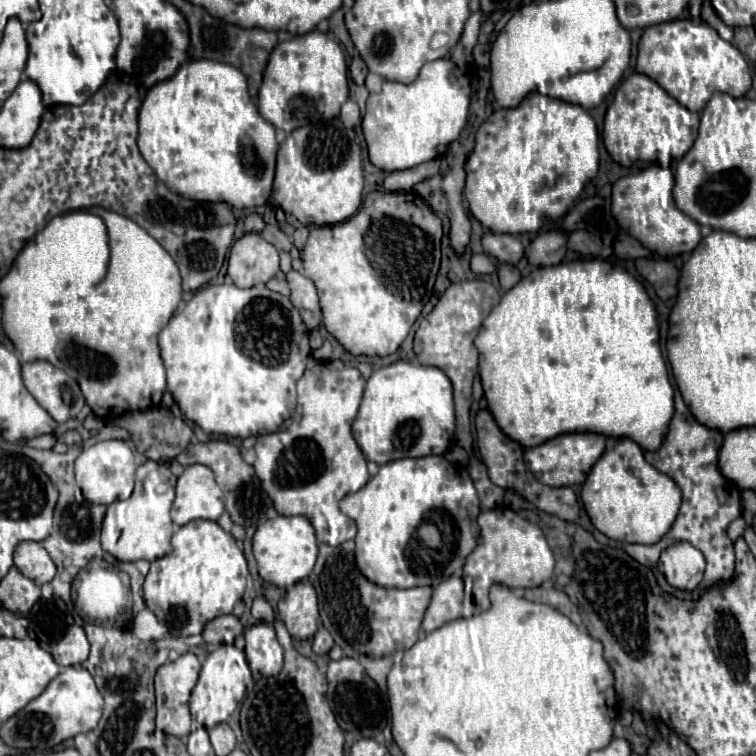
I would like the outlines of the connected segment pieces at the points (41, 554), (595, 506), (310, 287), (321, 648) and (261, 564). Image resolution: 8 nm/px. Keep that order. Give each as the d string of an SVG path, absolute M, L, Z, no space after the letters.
M20 542L14 552L14 566L38 586L56 576L56 564L40 542Z
M624 438L624 440L618 440L614 448L606 450L600 456L600 460L592 466L582 486L580 498L584 502L584 508L592 524L608 538L620 540L620 542L634 542L634 544L656 544L656 540L660 540L668 532L668 528L672 526L672 520L676 518L676 512L680 506L680 488L676 488L676 482L670 476L664 476L644 460L644 454L636 442Z
M290 270L286 274L286 280L288 280L290 290L292 290L290 300L300 310L306 328L308 330L318 328L322 324L322 308L320 308L320 302L318 302L316 286L312 284L312 280L308 280L306 276L302 276L296 270Z
M320 626L320 630L318 630L316 636L312 638L312 648L314 648L314 652L316 652L318 656L326 656L332 646L334 646L334 640L332 640L330 632Z
M276 516L272 520L266 520L262 526L258 526L254 538L252 538L254 558L258 564L258 574L262 580L286 588L302 578L306 578L316 562L318 556L318 542L314 536L314 528L308 518L304 516Z

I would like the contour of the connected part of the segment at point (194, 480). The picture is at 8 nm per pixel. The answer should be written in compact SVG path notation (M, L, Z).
M190 464L176 484L176 500L172 506L172 522L182 526L190 520L218 520L224 512L222 490L214 474L204 464Z

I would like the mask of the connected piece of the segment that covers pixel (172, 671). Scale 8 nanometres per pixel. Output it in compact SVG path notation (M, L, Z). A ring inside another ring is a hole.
M192 652L182 654L178 660L174 662L166 662L158 668L154 678L155 686L155 728L164 730L168 735L184 738L190 734L190 712L188 712L188 698L190 692L198 680L198 672L200 672L200 662Z

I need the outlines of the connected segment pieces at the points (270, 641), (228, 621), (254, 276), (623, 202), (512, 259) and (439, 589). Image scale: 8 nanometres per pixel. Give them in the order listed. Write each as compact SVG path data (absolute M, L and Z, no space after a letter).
M258 622L250 628L244 630L244 638L246 638L246 660L248 660L248 666L252 672L260 672L262 676L276 676L282 668L282 646L280 642L276 640L276 632L270 624L264 624L264 622Z
M218 616L218 618L210 620L208 624L218 624L218 628L214 628L214 630L222 630L222 634L224 634L222 642L230 642L236 634L242 632L242 624L234 616Z
M248 232L230 248L228 276L238 288L266 284L278 272L278 250L262 234Z
M652 164L636 174L620 178L616 184L612 186L612 214L630 236L640 240L642 246L658 252L660 256L674 256L696 248L702 238L700 226L676 208L672 195L674 175L670 168Z
M486 232L482 238L482 246L488 254L496 256L496 260L506 262L506 264L516 264L526 252L520 238L512 236L512 234L490 234L490 232Z
M450 576L442 580L434 588L432 602L422 620L422 630L432 632L450 620L460 618L462 616L462 596L464 596L464 582L460 576Z

